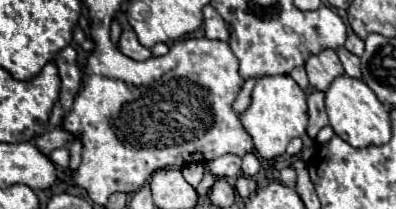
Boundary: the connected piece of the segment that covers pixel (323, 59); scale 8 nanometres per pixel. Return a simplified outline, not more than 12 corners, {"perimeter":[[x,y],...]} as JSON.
{"perimeter":[[334,50],[306,62],[312,88],[326,92],[344,74]]}

